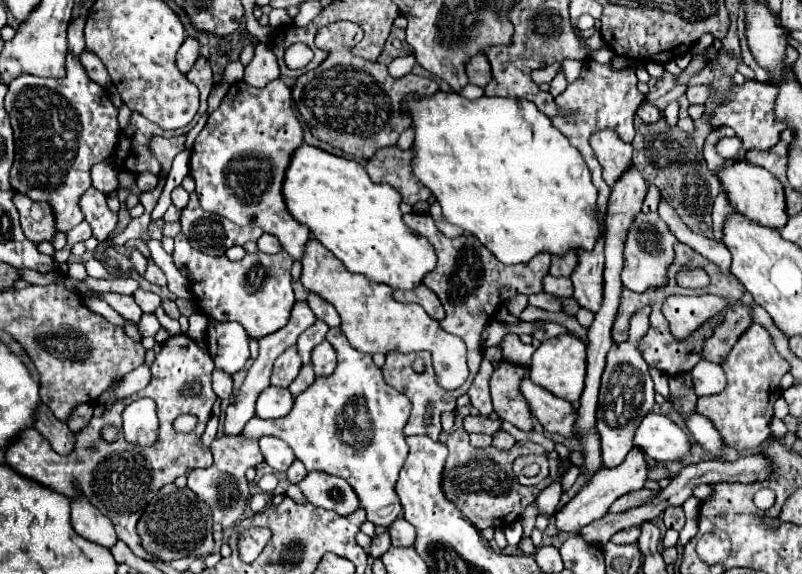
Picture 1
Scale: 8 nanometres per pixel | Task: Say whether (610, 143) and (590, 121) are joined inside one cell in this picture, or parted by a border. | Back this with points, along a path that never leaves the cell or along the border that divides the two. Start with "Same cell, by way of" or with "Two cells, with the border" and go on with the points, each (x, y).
Two cells, with the border (612, 188), (603, 179), (602, 167), (594, 156), (590, 138), (603, 129), (611, 129), (625, 143), (631, 144)

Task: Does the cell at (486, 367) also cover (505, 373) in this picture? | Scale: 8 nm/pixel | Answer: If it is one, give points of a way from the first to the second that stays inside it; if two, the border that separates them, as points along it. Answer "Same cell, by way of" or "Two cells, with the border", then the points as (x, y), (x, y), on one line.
Two cells, with the border (494, 368), (493, 376), (490, 380), (490, 394), (494, 411)

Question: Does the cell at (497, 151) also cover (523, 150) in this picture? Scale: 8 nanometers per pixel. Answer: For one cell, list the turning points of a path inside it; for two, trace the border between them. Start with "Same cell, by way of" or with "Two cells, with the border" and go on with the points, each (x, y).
Same cell, by way of (510, 148)

